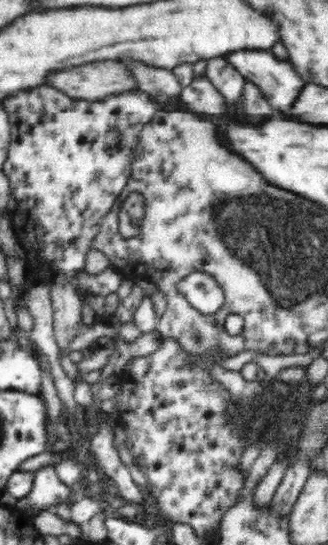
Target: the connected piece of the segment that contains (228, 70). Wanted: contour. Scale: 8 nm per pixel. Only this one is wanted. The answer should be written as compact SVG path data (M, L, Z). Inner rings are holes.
M227 55L206 59L207 78L217 87L226 102L234 104L242 95L244 77Z

